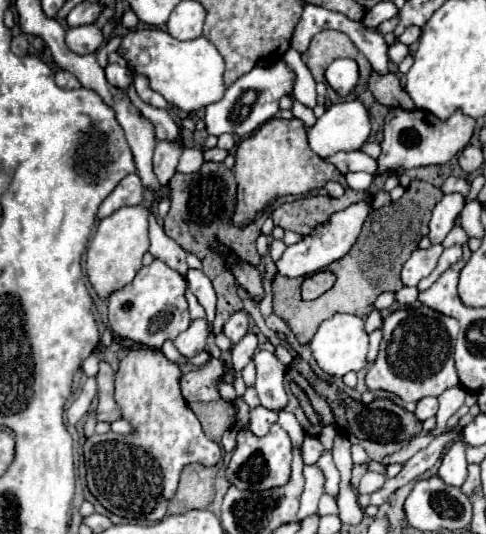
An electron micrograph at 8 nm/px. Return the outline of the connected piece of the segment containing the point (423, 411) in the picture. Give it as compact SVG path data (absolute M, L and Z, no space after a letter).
M422 398L422 400L418 400L416 410L414 410L416 418L422 420L422 422L426 418L430 418L430 416L436 416L436 412L438 412L438 400L436 398Z

